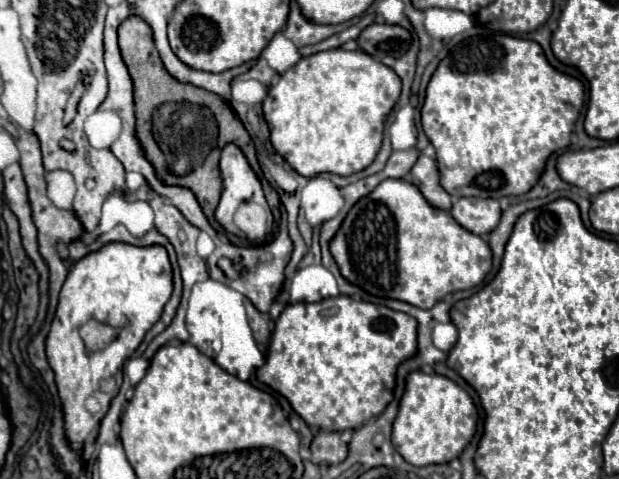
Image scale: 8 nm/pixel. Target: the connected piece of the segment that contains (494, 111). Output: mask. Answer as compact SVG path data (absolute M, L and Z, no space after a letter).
M482 34L482 36L472 36L472 38L466 38L466 40L458 42L446 54L446 58L440 60L436 72L432 74L432 78L428 82L428 88L426 88L426 100L424 100L424 106L422 106L422 128L424 128L430 144L436 150L436 166L438 166L438 172L440 172L440 186L454 198L460 198L460 196L502 198L502 196L518 196L518 194L528 192L536 184L548 156L552 152L556 152L558 148L566 148L570 144L570 134L572 134L574 122L576 122L576 118L582 110L582 104L584 104L582 82L554 70L548 64L540 44L536 44L532 40L524 40L524 38L514 38L514 36L508 36L508 34Z

